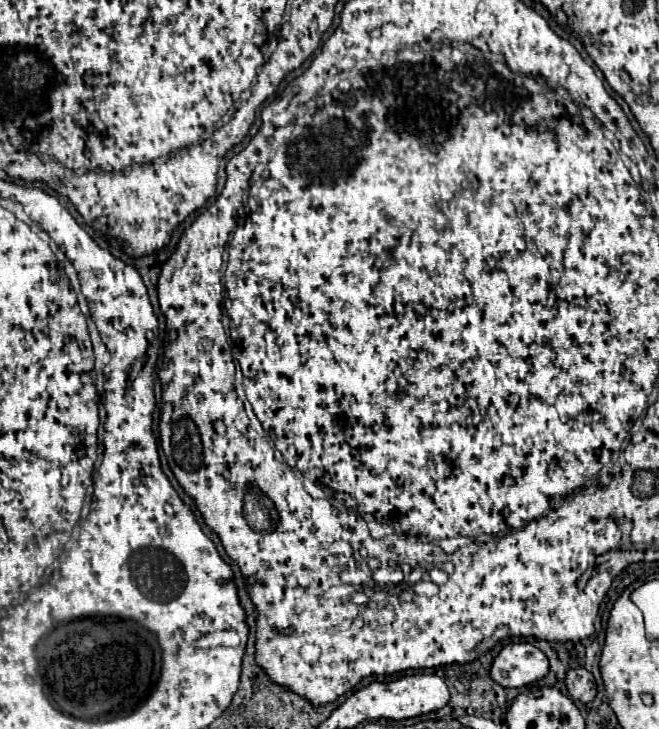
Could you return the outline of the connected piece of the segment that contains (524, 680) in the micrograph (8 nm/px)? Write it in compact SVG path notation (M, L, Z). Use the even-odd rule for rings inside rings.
M528 642L508 644L494 658L490 678L504 688L522 688L548 674L548 658Z

